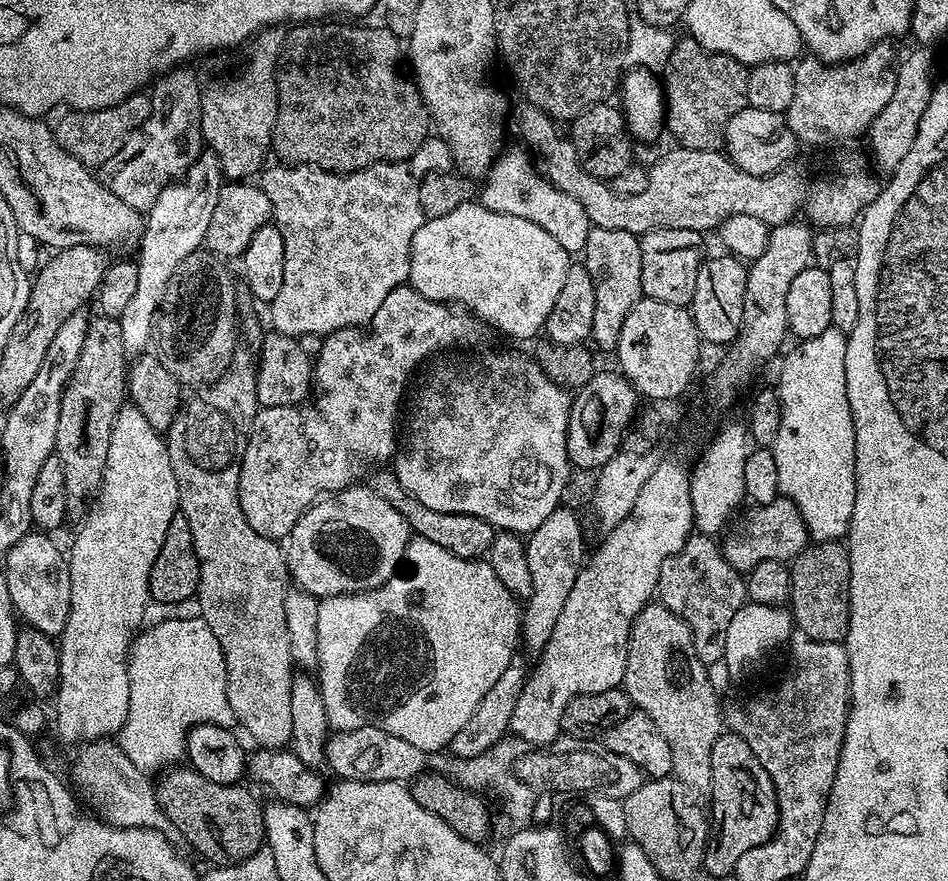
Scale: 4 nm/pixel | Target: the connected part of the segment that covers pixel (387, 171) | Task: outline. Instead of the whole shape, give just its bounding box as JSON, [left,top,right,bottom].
[258,163,424,338]

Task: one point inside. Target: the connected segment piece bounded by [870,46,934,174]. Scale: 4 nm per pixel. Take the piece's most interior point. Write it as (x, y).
(893, 131)

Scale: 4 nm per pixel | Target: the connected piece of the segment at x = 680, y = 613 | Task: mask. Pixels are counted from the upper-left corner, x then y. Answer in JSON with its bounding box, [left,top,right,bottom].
[658,534,746,666]

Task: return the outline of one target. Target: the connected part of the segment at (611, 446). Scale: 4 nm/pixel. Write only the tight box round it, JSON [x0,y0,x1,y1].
[566,370,638,470]

